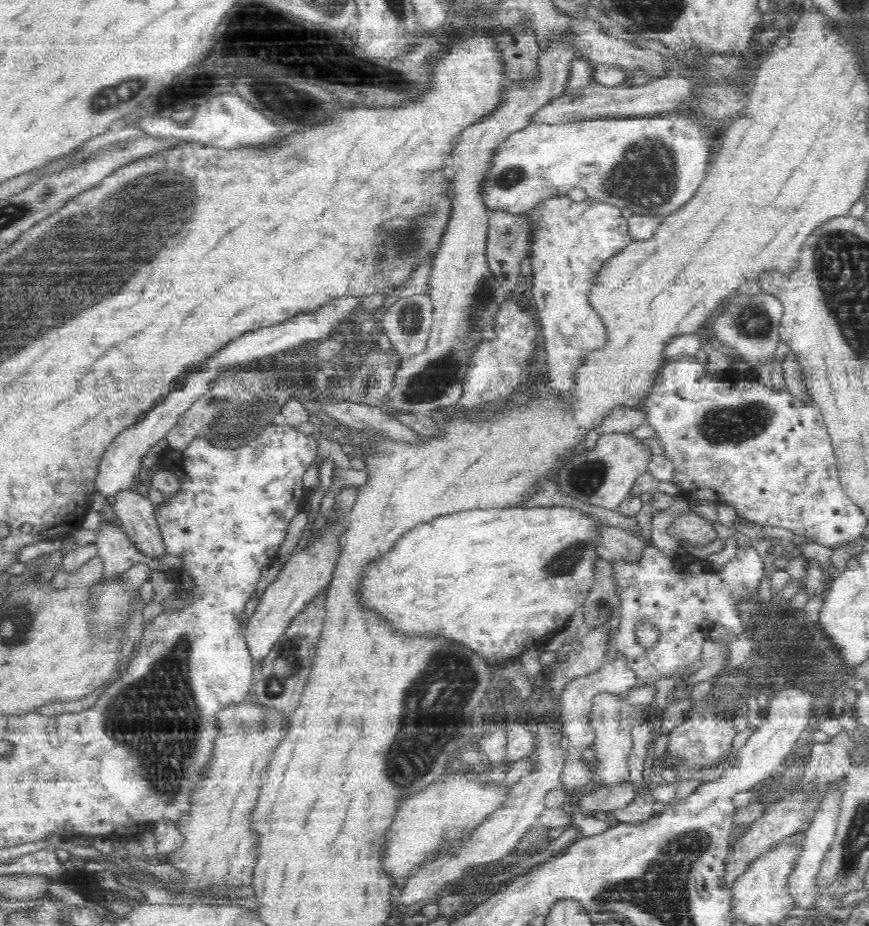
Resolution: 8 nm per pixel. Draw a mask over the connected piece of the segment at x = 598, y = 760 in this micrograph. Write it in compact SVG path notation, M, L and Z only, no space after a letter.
M604 693L594 697L590 710L590 726L595 736L591 747L594 753L593 771L598 775L597 782L604 788L631 784L628 758L634 752L634 740L630 734L633 723L627 715L627 710L628 705L620 703L614 694Z

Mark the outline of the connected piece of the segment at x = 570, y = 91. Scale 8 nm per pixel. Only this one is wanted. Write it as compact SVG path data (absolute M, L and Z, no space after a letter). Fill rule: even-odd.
M577 51L574 58L568 62L567 66L567 79L563 86L561 94L563 96L571 96L573 100L578 100L584 96L584 92L590 86L603 85L602 82L596 79L596 64L588 57L582 55L582 51Z

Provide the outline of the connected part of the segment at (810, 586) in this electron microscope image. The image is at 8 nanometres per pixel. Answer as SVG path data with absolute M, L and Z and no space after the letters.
M810 558L805 565L804 576L796 582L796 588L798 592L804 592L808 598L823 600L830 592L832 582L840 573L831 560L822 563L818 559Z

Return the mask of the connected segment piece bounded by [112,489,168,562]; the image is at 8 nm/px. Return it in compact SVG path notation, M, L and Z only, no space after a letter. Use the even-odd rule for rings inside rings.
M124 490L115 495L113 510L132 544L150 560L162 562L168 547L156 520L152 502L136 491Z

